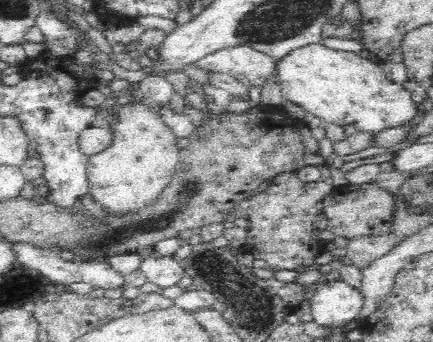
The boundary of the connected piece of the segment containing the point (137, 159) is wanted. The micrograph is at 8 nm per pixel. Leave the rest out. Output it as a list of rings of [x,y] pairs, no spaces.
[[[124,103],[114,113],[108,147],[88,157],[87,176],[92,198],[108,210],[135,210],[154,199],[170,183],[179,162],[176,134],[157,105]]]

